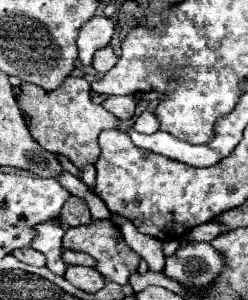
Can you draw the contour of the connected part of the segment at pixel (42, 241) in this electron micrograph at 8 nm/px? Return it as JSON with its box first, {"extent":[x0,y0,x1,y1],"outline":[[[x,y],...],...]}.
{"extent":[31,219,67,275],"outline":[[[51,219],[47,223],[39,223],[35,225],[35,237],[31,241],[31,247],[41,251],[47,257],[47,267],[55,273],[55,275],[63,275],[67,265],[61,259],[63,253],[63,227],[59,219]]]}

